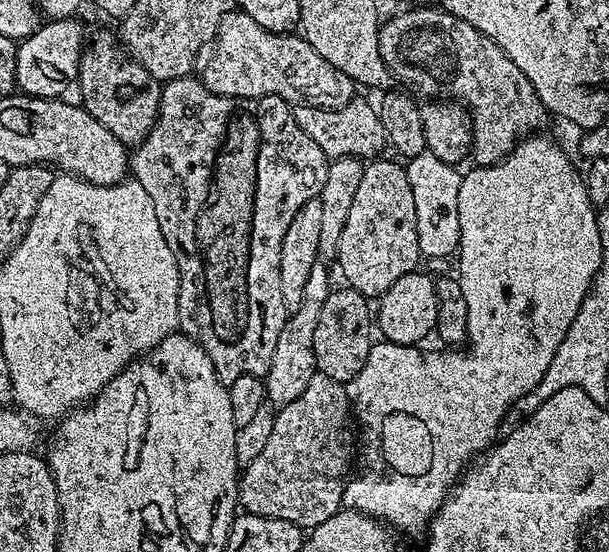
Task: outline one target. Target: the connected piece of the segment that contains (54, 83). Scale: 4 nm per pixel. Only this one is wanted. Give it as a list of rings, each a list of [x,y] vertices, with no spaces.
[[[71,17],[43,22],[33,35],[18,43],[16,87],[21,94],[41,99],[57,99],[65,96],[69,87],[75,86],[84,40],[88,35],[88,31],[85,31],[78,21]]]

